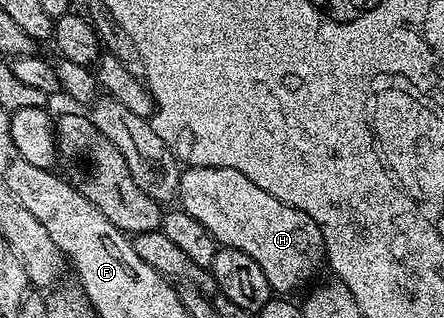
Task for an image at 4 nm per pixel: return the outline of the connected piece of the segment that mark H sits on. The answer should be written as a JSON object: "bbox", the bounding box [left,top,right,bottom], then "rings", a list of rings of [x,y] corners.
{"bbox":[176,167,323,295],"rings":[[[200,167],[187,168],[186,174],[176,181],[176,197],[181,208],[192,217],[197,225],[201,225],[219,246],[227,249],[244,251],[260,265],[264,271],[264,279],[270,284],[271,290],[278,295],[290,295],[293,289],[298,289],[314,273],[318,265],[318,257],[323,256],[322,236],[318,225],[304,211],[286,205],[276,195],[268,195],[264,187],[256,187],[248,175],[240,175],[240,171],[228,167]]]}

